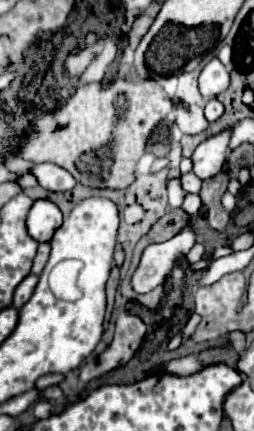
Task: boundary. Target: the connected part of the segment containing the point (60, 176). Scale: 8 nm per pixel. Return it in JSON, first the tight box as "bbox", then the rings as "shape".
{"bbox":[32,162,76,192],"shape":[[[50,162],[36,164],[32,174],[38,178],[42,188],[52,190],[52,192],[56,192],[56,190],[72,190],[74,184],[76,184],[74,176],[68,170],[56,166],[56,164],[50,164]]]}

